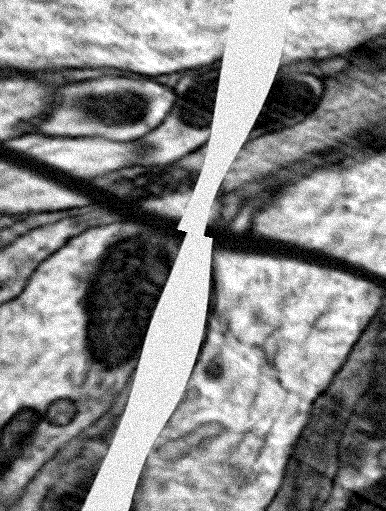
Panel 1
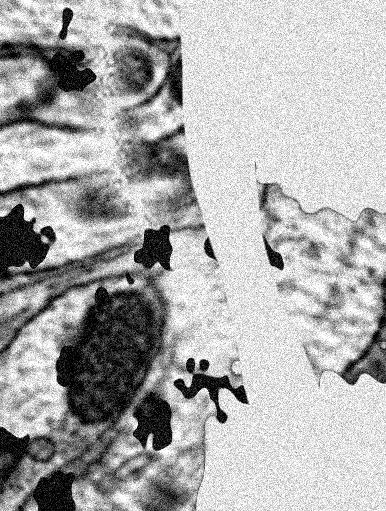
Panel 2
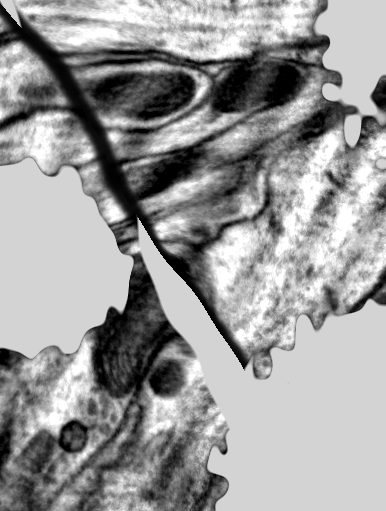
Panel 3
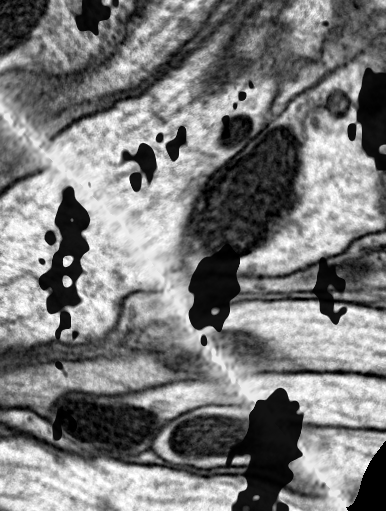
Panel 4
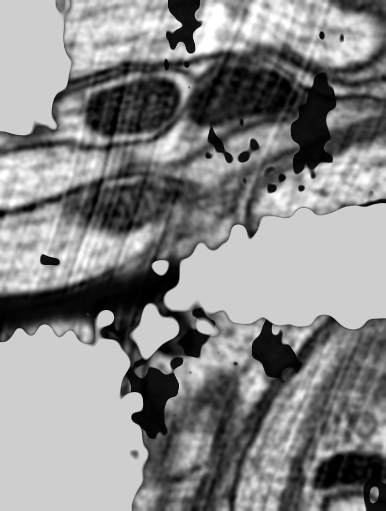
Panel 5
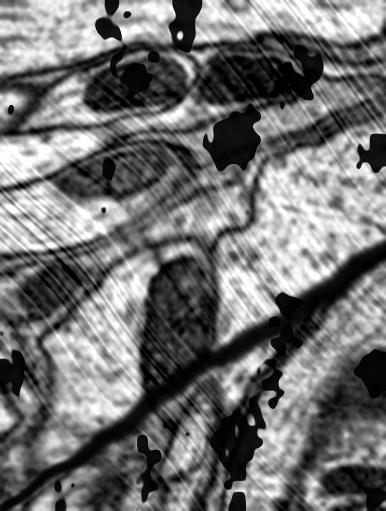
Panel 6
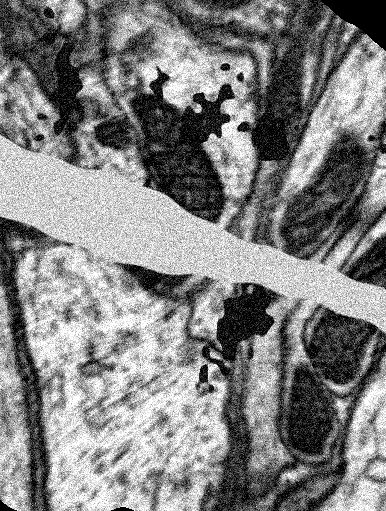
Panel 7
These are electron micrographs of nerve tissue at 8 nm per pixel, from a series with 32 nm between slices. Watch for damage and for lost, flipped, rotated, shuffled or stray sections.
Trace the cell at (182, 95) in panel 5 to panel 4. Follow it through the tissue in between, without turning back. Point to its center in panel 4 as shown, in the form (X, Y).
(219, 436)

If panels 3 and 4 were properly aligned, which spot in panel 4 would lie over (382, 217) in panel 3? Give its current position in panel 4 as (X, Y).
(1, 244)

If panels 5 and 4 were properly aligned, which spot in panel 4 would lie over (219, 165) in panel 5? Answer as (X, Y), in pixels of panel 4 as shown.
(137, 374)

